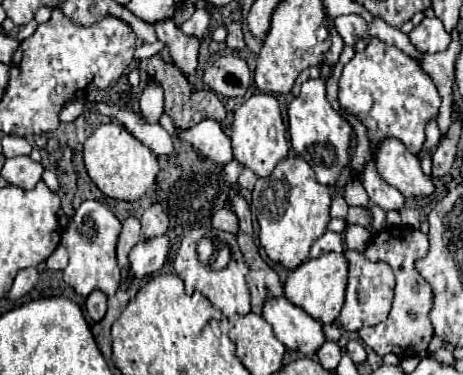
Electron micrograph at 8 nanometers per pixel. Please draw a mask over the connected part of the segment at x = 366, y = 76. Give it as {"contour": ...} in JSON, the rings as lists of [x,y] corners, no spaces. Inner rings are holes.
{"contour":[[[371,37],[367,47],[355,53],[343,67],[339,79],[339,103],[345,111],[363,121],[371,149],[385,137],[401,139],[409,153],[419,153],[425,143],[425,125],[437,117],[441,97],[427,73],[421,73],[405,53]]]}

